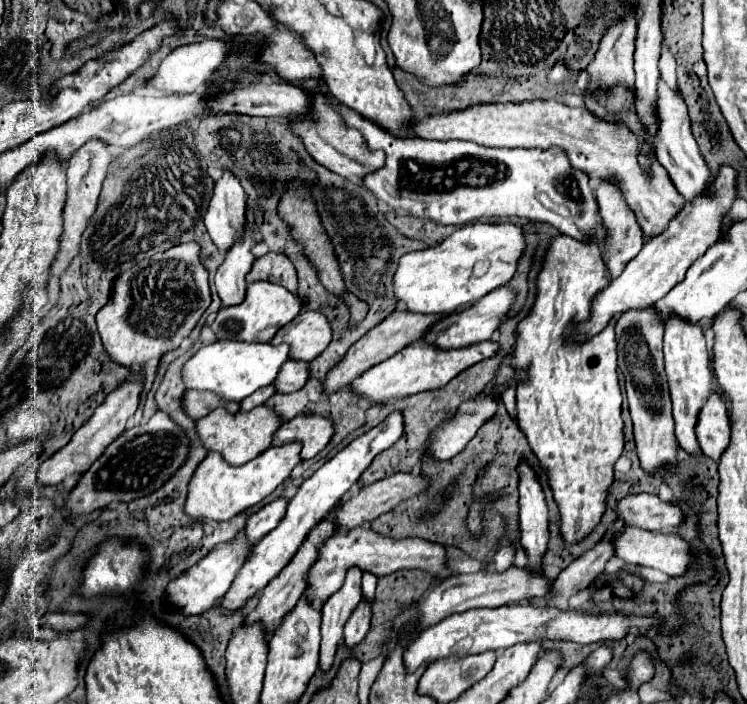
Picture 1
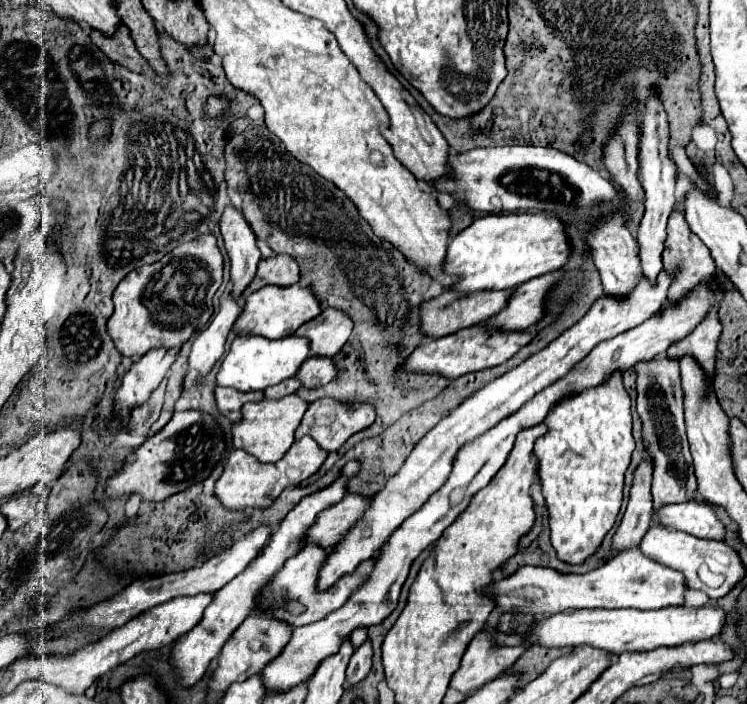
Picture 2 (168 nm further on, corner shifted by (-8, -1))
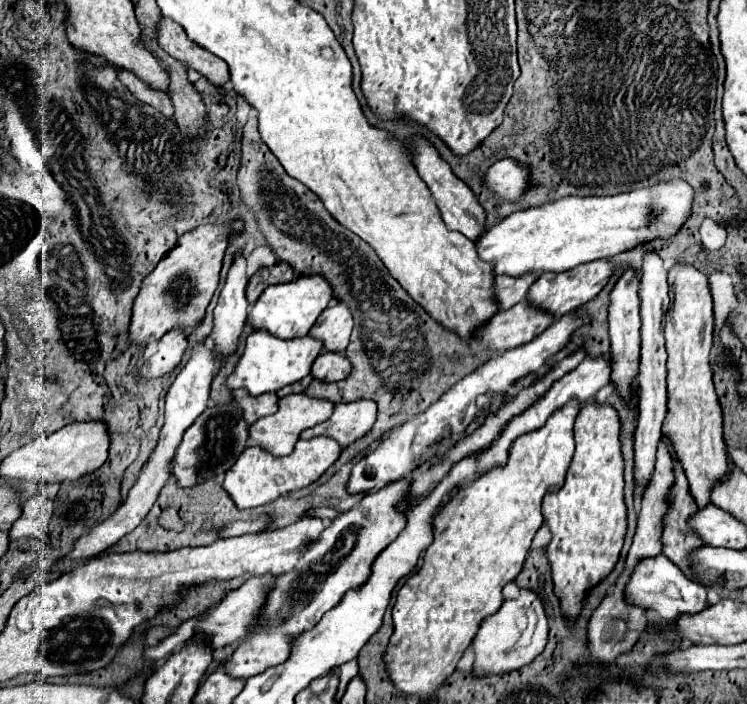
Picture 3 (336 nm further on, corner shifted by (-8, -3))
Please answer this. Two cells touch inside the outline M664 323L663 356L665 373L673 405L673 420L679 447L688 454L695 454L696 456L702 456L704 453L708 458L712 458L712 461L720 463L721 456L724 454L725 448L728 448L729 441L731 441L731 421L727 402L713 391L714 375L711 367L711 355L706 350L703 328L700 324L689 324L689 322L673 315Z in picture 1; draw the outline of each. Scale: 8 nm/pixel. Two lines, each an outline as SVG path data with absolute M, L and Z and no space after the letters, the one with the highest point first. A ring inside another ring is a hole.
M673 315L664 323L663 356L673 405L675 434L682 450L688 454L702 456L695 428L700 412L713 391L714 375L711 367L711 355L706 350L706 339L700 324L689 324Z
M715 391L711 392L700 412L695 432L702 453L720 463L731 441L731 421L727 402Z

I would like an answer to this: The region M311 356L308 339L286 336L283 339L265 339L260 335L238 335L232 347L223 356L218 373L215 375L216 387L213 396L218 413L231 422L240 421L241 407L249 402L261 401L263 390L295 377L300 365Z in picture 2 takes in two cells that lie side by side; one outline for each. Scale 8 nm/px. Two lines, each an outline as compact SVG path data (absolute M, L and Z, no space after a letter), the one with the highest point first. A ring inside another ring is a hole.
M238 335L232 341L232 347L223 356L218 373L215 375L216 386L237 389L241 392L263 392L267 387L295 377L300 365L311 356L308 339L286 336L283 339L265 339L260 335Z
M216 386L213 389L213 396L218 413L231 422L237 422L241 418L241 407L249 402L261 401L264 392L241 392L233 388Z

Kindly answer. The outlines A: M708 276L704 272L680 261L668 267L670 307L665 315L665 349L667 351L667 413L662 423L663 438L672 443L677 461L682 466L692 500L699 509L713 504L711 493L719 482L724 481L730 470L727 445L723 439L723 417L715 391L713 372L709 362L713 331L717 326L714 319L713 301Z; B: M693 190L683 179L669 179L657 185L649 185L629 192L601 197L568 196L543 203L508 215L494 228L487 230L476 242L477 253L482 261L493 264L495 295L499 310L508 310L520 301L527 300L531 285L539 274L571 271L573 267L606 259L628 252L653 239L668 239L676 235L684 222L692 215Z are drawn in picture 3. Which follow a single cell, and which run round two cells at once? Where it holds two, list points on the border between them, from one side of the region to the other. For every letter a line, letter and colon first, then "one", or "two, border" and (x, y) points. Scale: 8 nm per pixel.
A: one
B: two, border (538, 274), (534, 271), (528, 271), (518, 277), (513, 277), (509, 274), (495, 275)

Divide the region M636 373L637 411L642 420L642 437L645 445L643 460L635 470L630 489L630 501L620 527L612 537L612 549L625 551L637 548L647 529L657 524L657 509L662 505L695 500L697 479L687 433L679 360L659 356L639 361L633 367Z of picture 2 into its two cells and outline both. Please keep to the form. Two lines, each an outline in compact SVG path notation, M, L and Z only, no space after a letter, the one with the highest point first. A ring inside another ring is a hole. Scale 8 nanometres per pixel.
M667 355L659 356L659 358L637 362L633 370L636 373L637 411L643 425L645 452L651 458L653 467L652 521L653 524L657 524L657 509L665 504L693 501L697 490L693 459L685 431L679 360Z
M644 452L643 460L635 470L628 507L626 507L620 527L612 537L614 551L621 552L637 548L647 533L647 529L653 524L652 472L651 458L647 452Z

